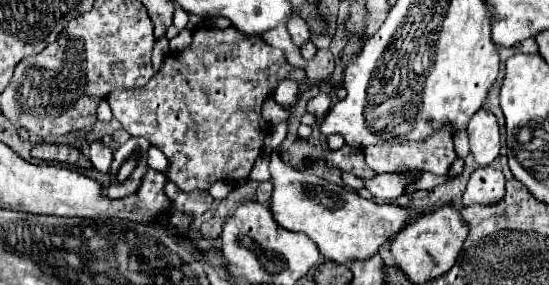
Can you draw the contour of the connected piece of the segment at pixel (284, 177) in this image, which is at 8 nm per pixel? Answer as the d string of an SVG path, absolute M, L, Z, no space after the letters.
M276 154L270 156L270 176L274 184L270 198L274 220L290 232L302 232L312 238L320 254L338 264L372 258L384 242L390 242L418 216L416 210L402 208L398 204L376 204L374 200L360 198L352 190L338 184L326 182L312 174L302 174L284 164Z

